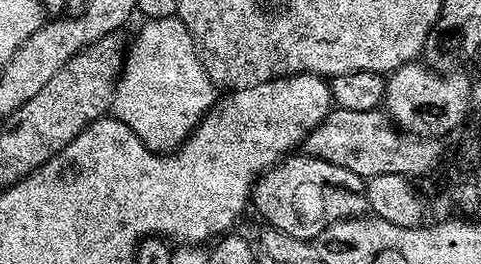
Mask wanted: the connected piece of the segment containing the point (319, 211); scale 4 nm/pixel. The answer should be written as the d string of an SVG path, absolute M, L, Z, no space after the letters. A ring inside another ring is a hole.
M294 153L277 163L271 171L266 172L254 187L252 200L253 210L258 210L267 219L269 226L275 231L282 231L297 239L317 241L330 227L349 219L363 218L370 211L367 180L361 179L356 173L348 173L348 169L340 169L340 165L329 164L309 157L305 153Z

